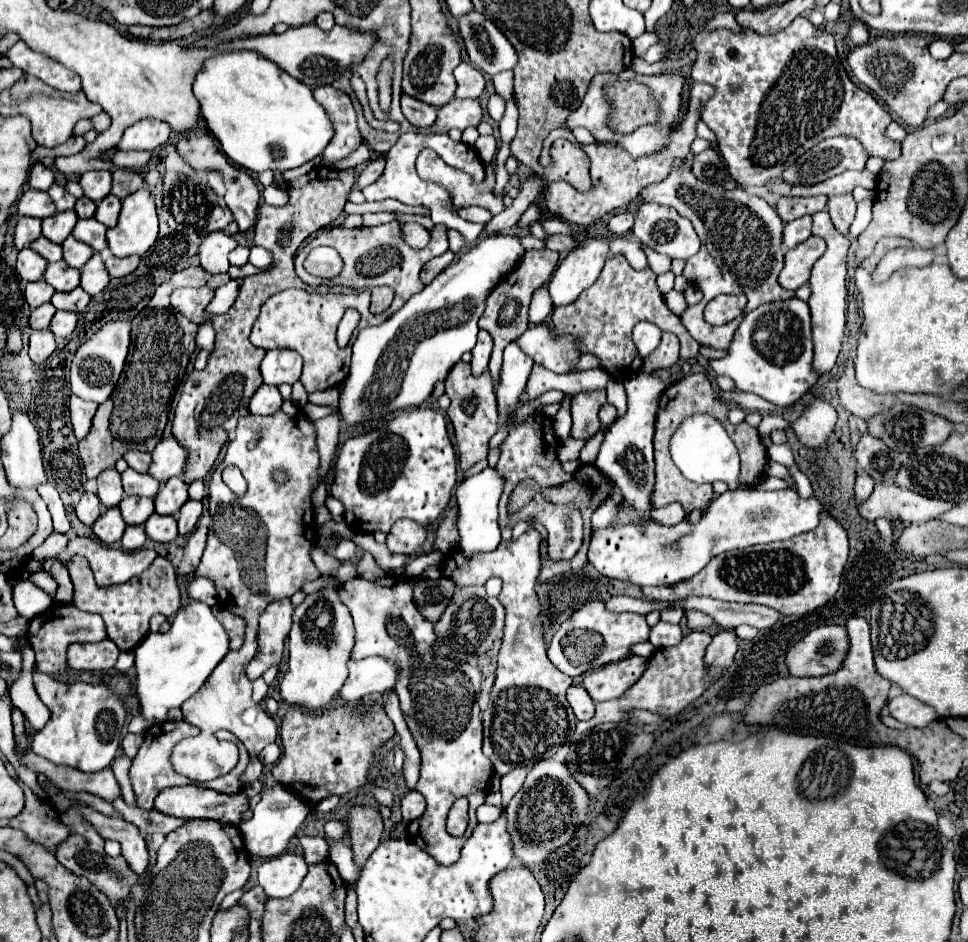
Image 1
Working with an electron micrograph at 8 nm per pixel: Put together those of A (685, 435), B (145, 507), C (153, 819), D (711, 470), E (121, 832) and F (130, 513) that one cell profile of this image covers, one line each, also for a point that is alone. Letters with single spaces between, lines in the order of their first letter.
A D
B F
C
E

